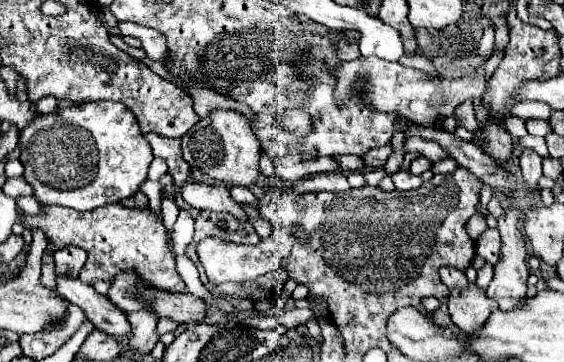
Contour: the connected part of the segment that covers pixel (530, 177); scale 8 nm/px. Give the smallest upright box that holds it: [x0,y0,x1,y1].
[519,149,543,191]

